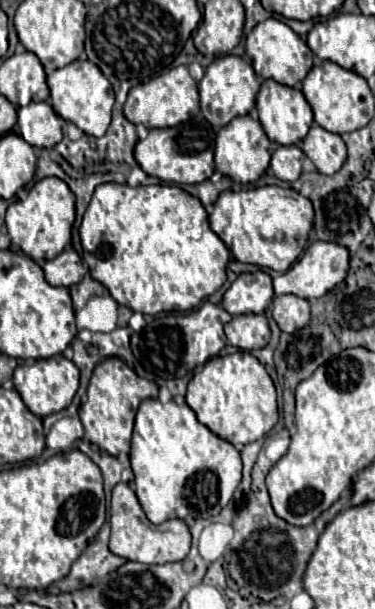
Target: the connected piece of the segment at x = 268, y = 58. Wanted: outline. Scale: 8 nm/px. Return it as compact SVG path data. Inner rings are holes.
M269 18L269 20L257 24L251 30L251 34L247 36L245 46L247 46L247 54L251 58L255 72L263 78L271 78L285 86L299 84L313 66L311 48L307 48L307 44L285 22L281 22L277 18Z

